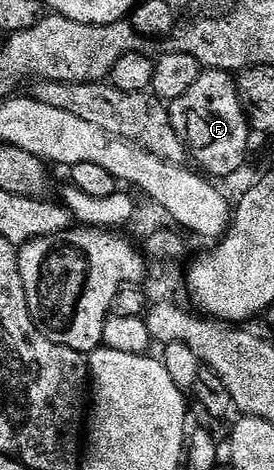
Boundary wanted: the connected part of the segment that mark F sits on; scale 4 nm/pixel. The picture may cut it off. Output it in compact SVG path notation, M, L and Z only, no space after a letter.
M218 68L202 71L199 82L183 98L172 101L171 111L173 128L185 139L186 149L192 159L193 156L197 159L196 167L206 177L233 176L244 166L251 129L237 93L237 81L230 73L220 72Z

